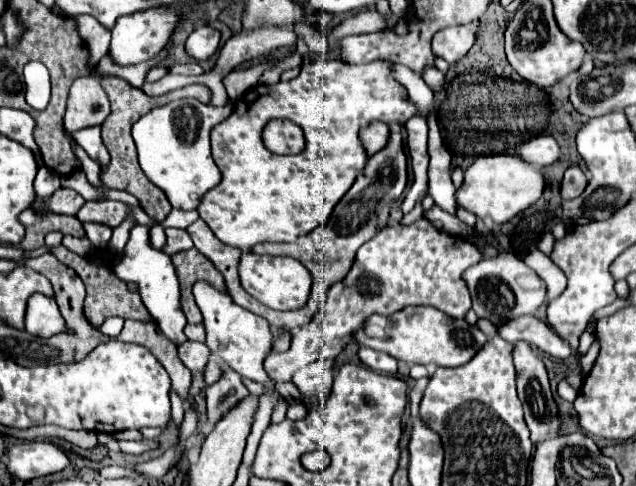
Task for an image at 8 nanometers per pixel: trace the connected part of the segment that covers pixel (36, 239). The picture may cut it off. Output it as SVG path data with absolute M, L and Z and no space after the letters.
M24 210L19 216L25 224L25 238L21 240L19 248L21 250L37 250L43 246L45 234L53 232L53 214L47 218L41 218L33 214L31 210Z

